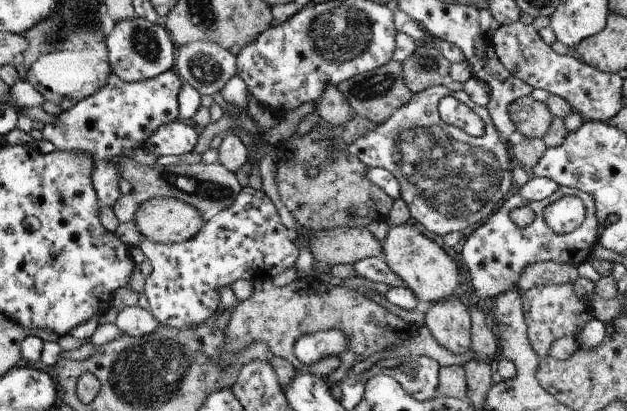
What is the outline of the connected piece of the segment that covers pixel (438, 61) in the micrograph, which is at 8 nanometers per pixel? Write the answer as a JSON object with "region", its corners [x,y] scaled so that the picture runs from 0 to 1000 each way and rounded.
{"region":[[[676,107],[640,156],[643,200],[657,224],[667,226],[679,214],[705,207],[716,185],[719,153],[708,141],[695,109]]]}

